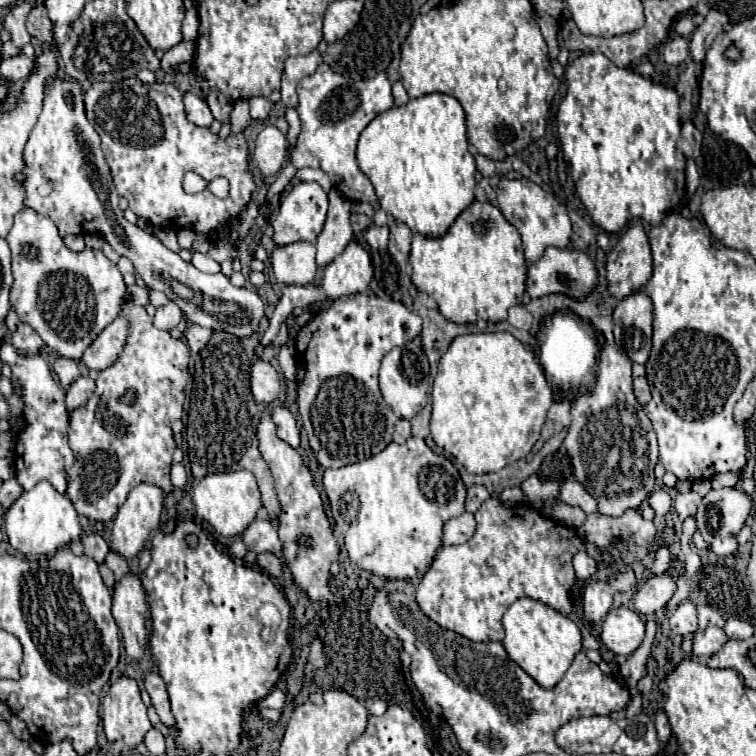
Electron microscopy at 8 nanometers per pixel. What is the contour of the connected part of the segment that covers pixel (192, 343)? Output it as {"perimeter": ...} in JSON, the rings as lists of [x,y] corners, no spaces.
{"perimeter":[[[191,324],[191,326],[187,326],[187,330],[185,330],[187,346],[189,346],[189,350],[194,354],[201,352],[201,348],[209,342],[209,338],[211,338],[211,330],[201,328],[201,326],[197,326],[197,324]]]}

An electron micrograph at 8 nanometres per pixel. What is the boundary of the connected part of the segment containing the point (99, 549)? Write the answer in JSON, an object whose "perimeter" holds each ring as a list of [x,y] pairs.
{"perimeter":[[[89,534],[83,538],[83,546],[85,546],[85,554],[89,558],[93,558],[95,562],[105,562],[105,556],[107,556],[107,550],[109,550],[109,544],[99,536],[99,534]]]}

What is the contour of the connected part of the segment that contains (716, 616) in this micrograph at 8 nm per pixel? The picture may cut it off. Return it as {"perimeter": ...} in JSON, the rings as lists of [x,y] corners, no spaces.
{"perimeter":[[[697,606],[697,612],[699,612],[699,630],[705,630],[707,626],[723,628],[723,624],[725,624],[723,616],[717,610],[713,610],[711,606]]]}

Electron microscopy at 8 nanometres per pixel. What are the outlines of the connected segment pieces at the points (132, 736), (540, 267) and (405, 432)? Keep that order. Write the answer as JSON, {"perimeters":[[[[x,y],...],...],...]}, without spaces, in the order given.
{"perimeters":[[[[121,676],[111,684],[103,698],[103,726],[109,742],[121,740],[129,748],[137,748],[143,742],[151,722],[133,678]]],[[[547,248],[543,258],[539,262],[531,264],[527,270],[527,294],[531,298],[541,298],[541,296],[547,296],[553,292],[563,292],[575,300],[581,300],[595,286],[597,286],[597,270],[595,270],[595,264],[589,258],[589,254],[583,250]]],[[[399,420],[397,426],[395,426],[395,432],[393,432],[393,442],[403,444],[409,436],[411,436],[411,424],[409,424],[409,420]]]]}

